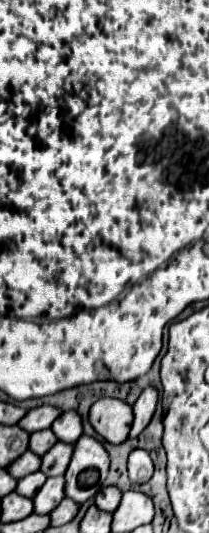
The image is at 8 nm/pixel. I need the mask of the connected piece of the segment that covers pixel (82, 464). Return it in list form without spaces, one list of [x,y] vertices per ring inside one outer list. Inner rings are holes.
[[[81,435],[75,443],[73,461],[65,473],[65,495],[77,503],[85,503],[105,487],[107,471],[109,453],[105,447],[97,439]]]

